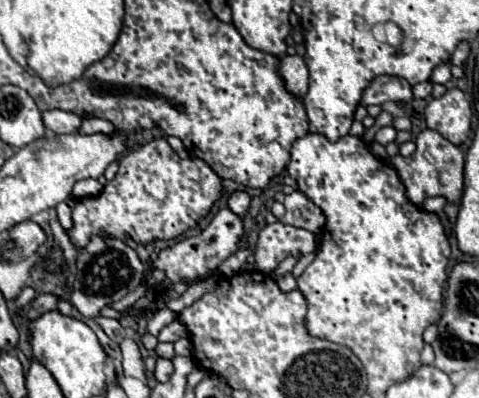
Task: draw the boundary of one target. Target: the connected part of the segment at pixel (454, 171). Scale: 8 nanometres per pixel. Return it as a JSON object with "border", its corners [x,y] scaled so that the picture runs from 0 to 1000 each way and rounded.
{"border":[[[896,322],[871,342],[866,362],[871,377],[858,392],[825,392],[812,402],[850,472],[850,497],[871,518],[879,518],[891,492],[929,492],[937,508],[958,508],[967,487],[967,382]]]}

